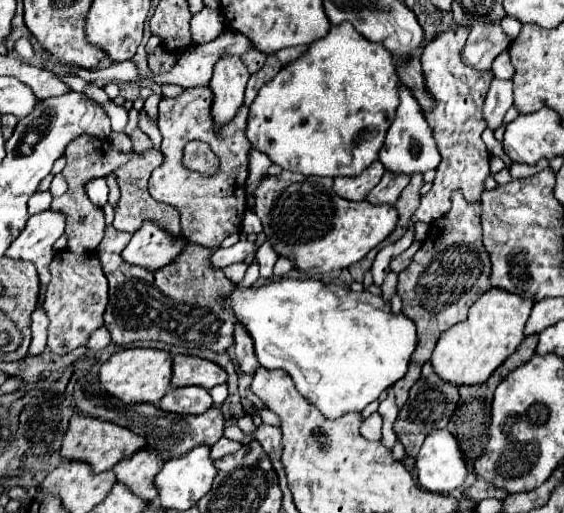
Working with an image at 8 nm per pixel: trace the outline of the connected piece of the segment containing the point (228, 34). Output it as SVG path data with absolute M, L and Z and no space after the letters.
M229 29L219 39L215 39L215 43L207 43L207 45L187 49L185 55L177 61L177 65L169 73L149 73L149 79L157 85L173 83L173 85L181 85L183 89L209 85L215 61L223 53L227 53L229 47L235 43L233 37L237 37L237 55L243 55L245 51L255 49L253 43L249 43L249 39L245 35L241 35L239 31Z

